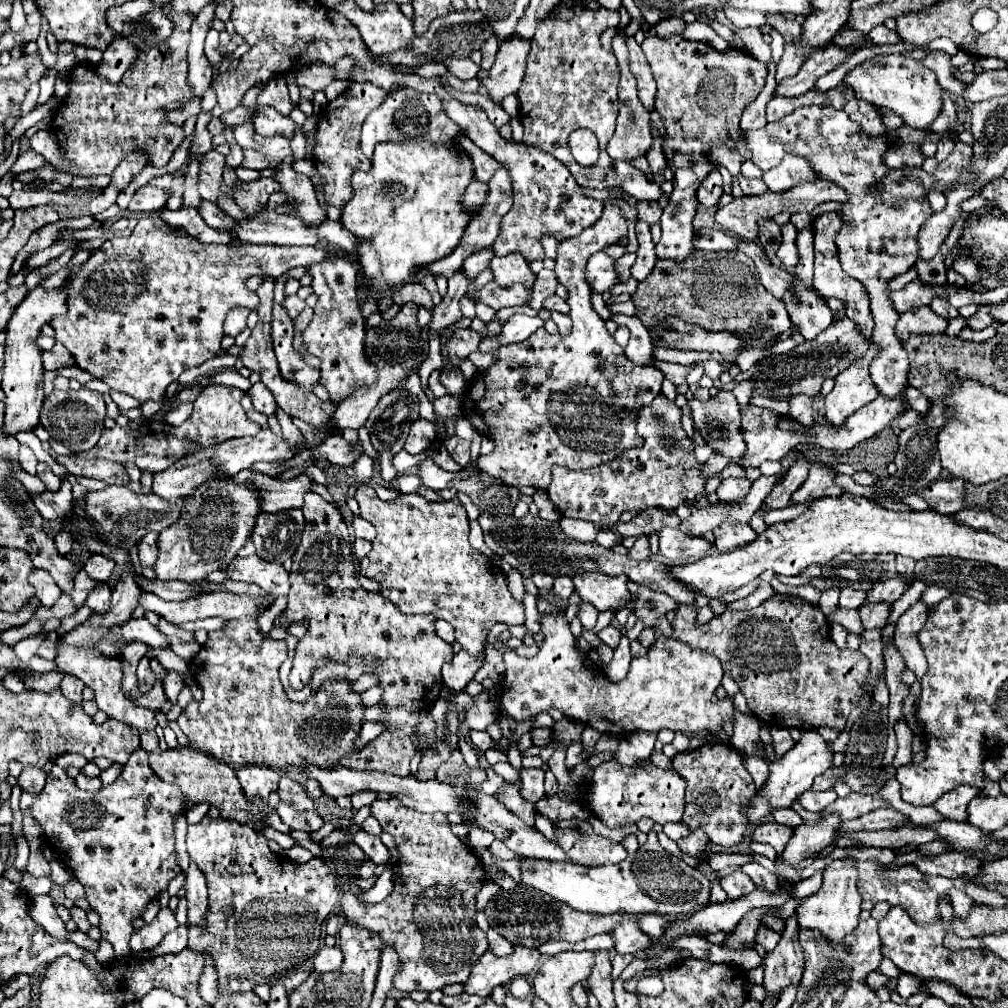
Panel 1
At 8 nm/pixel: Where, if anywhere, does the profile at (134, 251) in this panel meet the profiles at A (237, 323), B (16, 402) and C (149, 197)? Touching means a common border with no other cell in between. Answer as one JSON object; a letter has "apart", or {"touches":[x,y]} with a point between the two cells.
{"A":{"touches":[228,312]},"B":{"touches":[66,301]},"C":{"touches":[148,214]}}

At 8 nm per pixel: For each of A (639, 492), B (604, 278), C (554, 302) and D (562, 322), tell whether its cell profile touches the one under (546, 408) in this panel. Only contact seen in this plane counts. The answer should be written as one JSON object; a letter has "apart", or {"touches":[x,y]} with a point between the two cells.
{"A":{"touches":[613,458]},"B":{"touches":[584,269]},"C":{"touches":[569,306]},"D":{"touches":[570,327]}}

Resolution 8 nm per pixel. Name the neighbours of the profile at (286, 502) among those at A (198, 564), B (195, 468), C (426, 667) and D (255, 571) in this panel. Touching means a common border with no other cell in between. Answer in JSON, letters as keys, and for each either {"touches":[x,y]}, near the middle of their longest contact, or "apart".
{"A":{"touches":[242,482]},"B":{"touches":[239,470]},"C":{"touches":[303,498]},"D":"apart"}

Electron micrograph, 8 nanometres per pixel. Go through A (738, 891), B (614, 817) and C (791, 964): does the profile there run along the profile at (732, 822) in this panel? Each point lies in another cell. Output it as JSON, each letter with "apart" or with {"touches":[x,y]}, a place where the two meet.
{"A":"apart","B":{"touches":[685,789]},"C":"apart"}

